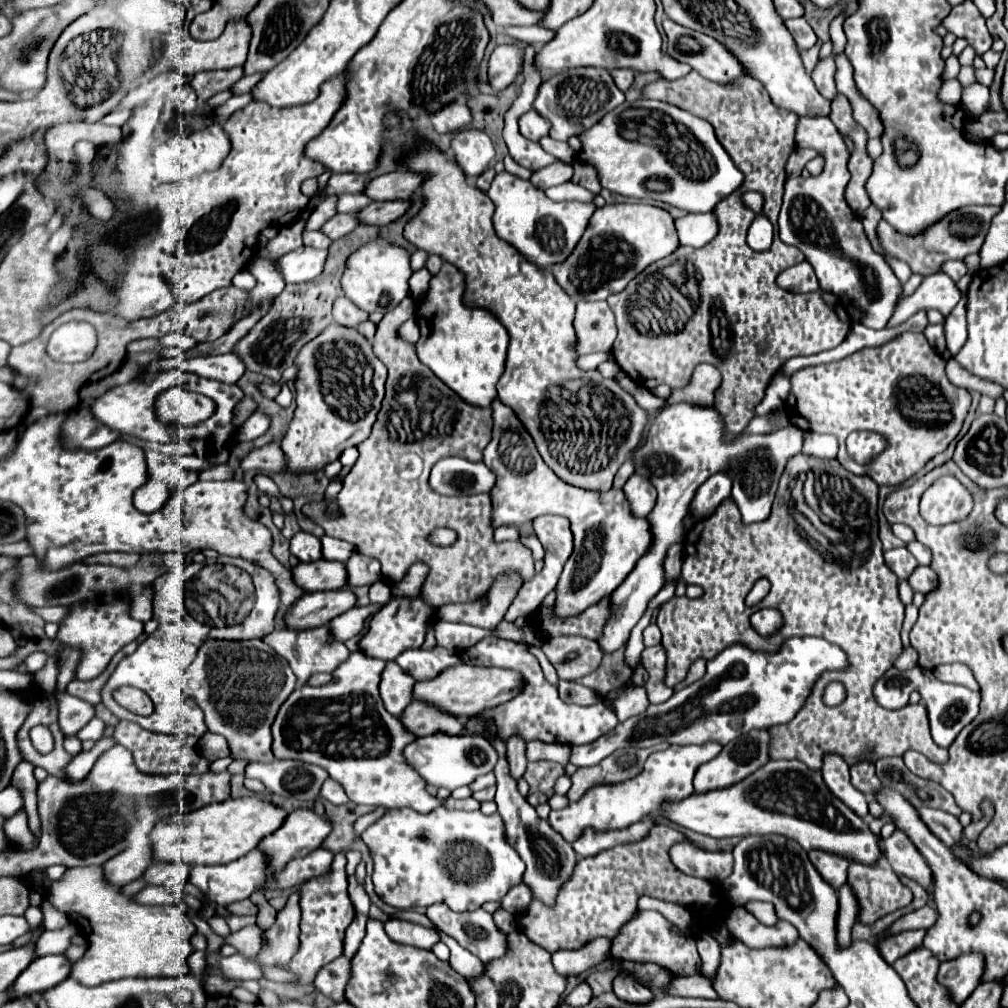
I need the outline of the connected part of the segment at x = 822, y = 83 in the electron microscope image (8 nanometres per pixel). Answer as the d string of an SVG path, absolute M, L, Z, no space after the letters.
M832 55L820 59L812 71L812 79L818 87L818 91L826 97L826 99L832 99L836 95L836 87L834 87L834 71L836 71L836 65L834 65L834 59Z

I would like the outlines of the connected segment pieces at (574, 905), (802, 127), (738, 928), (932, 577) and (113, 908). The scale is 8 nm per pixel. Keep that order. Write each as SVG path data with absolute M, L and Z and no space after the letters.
M656 825L646 839L632 845L618 845L602 851L594 857L580 859L570 881L560 889L556 907L548 909L538 901L532 901L524 915L520 915L518 927L526 937L542 945L548 953L560 949L580 949L596 937L614 941L620 929L638 915L638 899L648 895L668 903L676 903L690 909L696 915L700 931L712 931L722 921L722 909L726 899L718 895L714 881L704 877L690 877L682 873L670 859L670 847L674 843L688 841L688 837L668 825Z
M812 116L799 117L795 144L797 147L820 151L826 159L826 165L818 177L788 177L784 205L778 217L780 239L788 245L798 247L806 255L806 261L816 271L820 289L834 295L846 293L852 305L864 309L866 315L862 317L862 325L874 330L884 329L890 313L894 313L894 307L902 297L902 283L886 259L872 249L860 217L848 207L844 199L844 187L850 181L850 173L846 169L846 145L828 117Z
M742 905L734 907L734 911L730 909L726 927L744 945L758 947L758 949L760 947L786 947L786 945L794 945L794 941L798 939L798 931L794 929L794 925L786 921L778 921L774 927L766 927Z
M922 565L916 567L906 581L910 583L910 587L914 591L920 591L920 593L928 593L930 589L934 589L938 585L936 573L930 567L922 567Z
M100 867L86 869L66 869L64 877L52 881L48 875L42 875L42 885L46 899L68 915L68 919L78 925L78 931L86 937L88 949L82 959L78 959L70 969L70 979L82 985L100 985L124 977L180 977L188 973L188 957L194 953L190 937L196 933L194 923L188 919L178 905L138 905L130 897L118 893L118 887L104 881Z

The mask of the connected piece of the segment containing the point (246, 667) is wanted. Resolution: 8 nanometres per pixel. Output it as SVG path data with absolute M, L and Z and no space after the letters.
M206 639L196 652L194 661L190 663L188 657L188 669L182 673L180 679L180 705L198 705L204 711L204 721L210 733L222 735L228 741L230 757L242 759L246 763L258 761L258 763L270 763L274 761L272 755L272 735L270 725L278 713L278 707L288 699L288 695L296 687L296 677L280 655L274 653L264 641L260 639L248 639L248 641L220 641L220 639Z

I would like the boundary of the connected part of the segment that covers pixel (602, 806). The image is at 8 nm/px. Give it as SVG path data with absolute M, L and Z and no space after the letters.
M706 743L702 747L698 745L670 745L666 751L652 753L646 761L646 767L642 773L628 781L620 781L614 785L594 785L590 787L578 801L570 801L568 807L560 811L550 811L548 823L568 841L576 841L584 829L592 827L596 831L614 831L614 829L626 829L632 823L642 821L648 815L658 813L658 805L662 801L680 801L682 797L688 797L692 789L692 777L698 769L698 765L710 761L718 755L722 747L718 743Z

